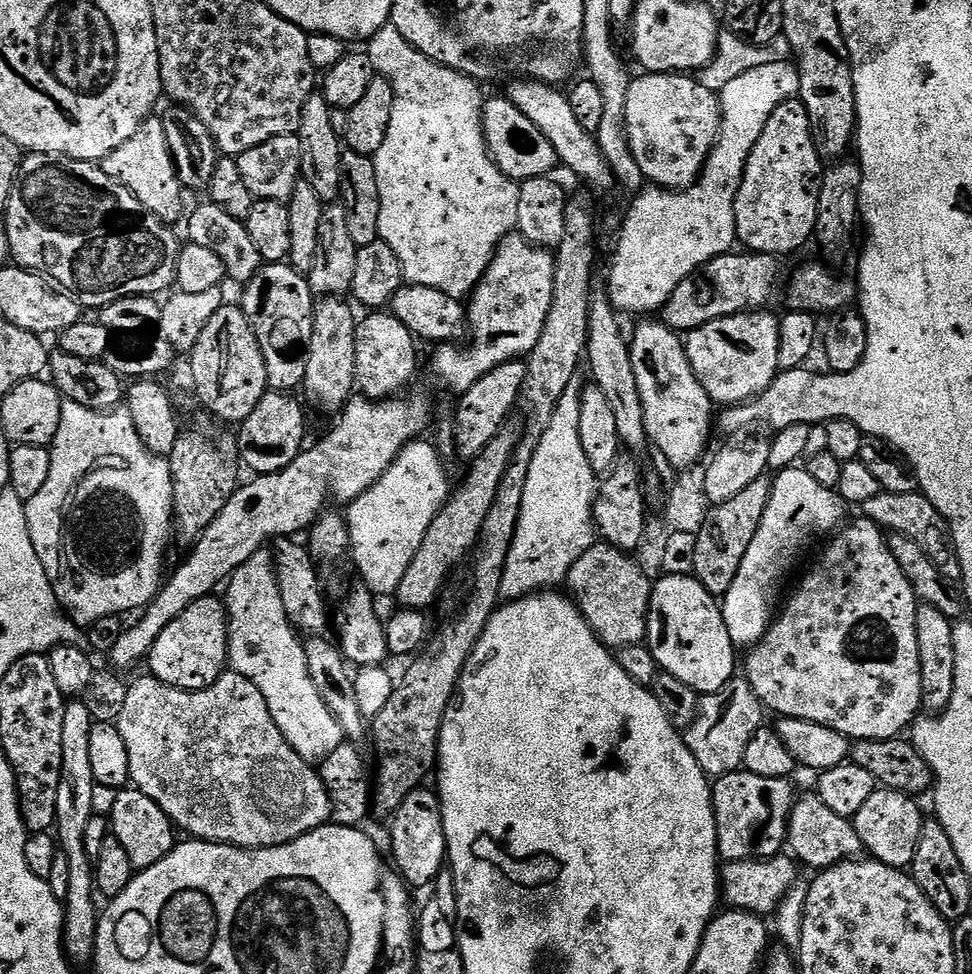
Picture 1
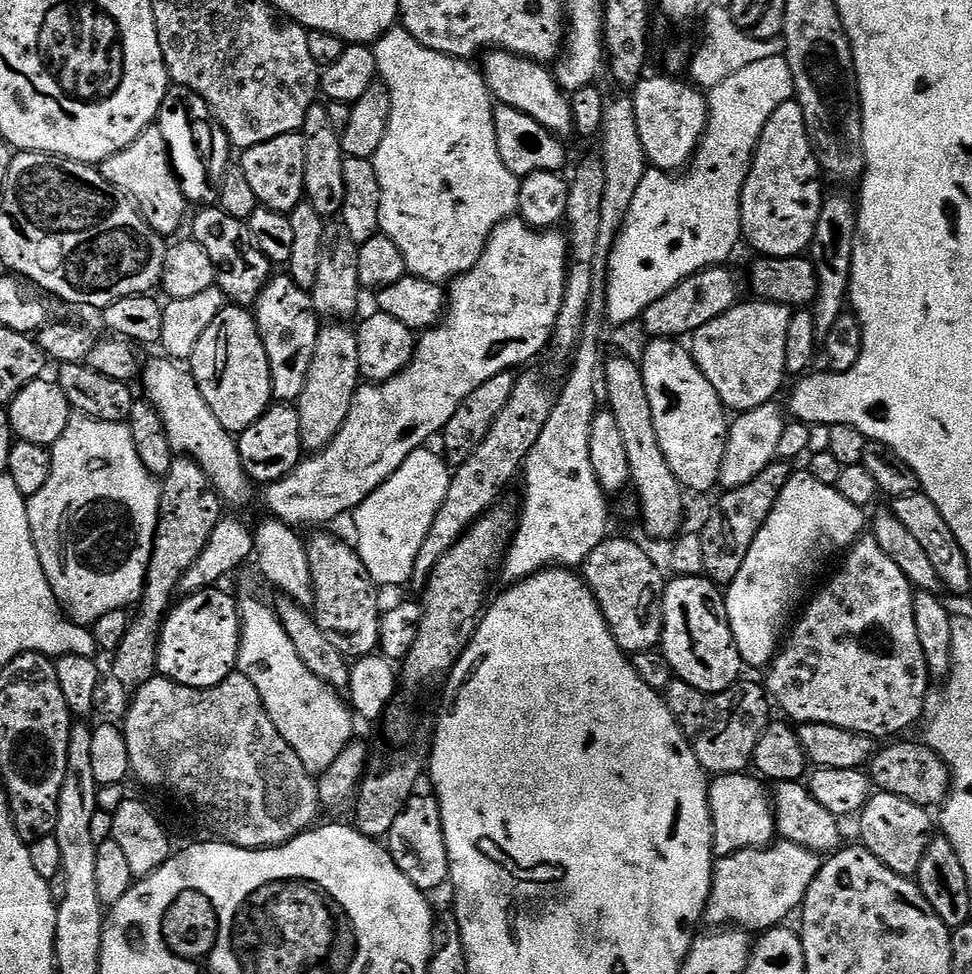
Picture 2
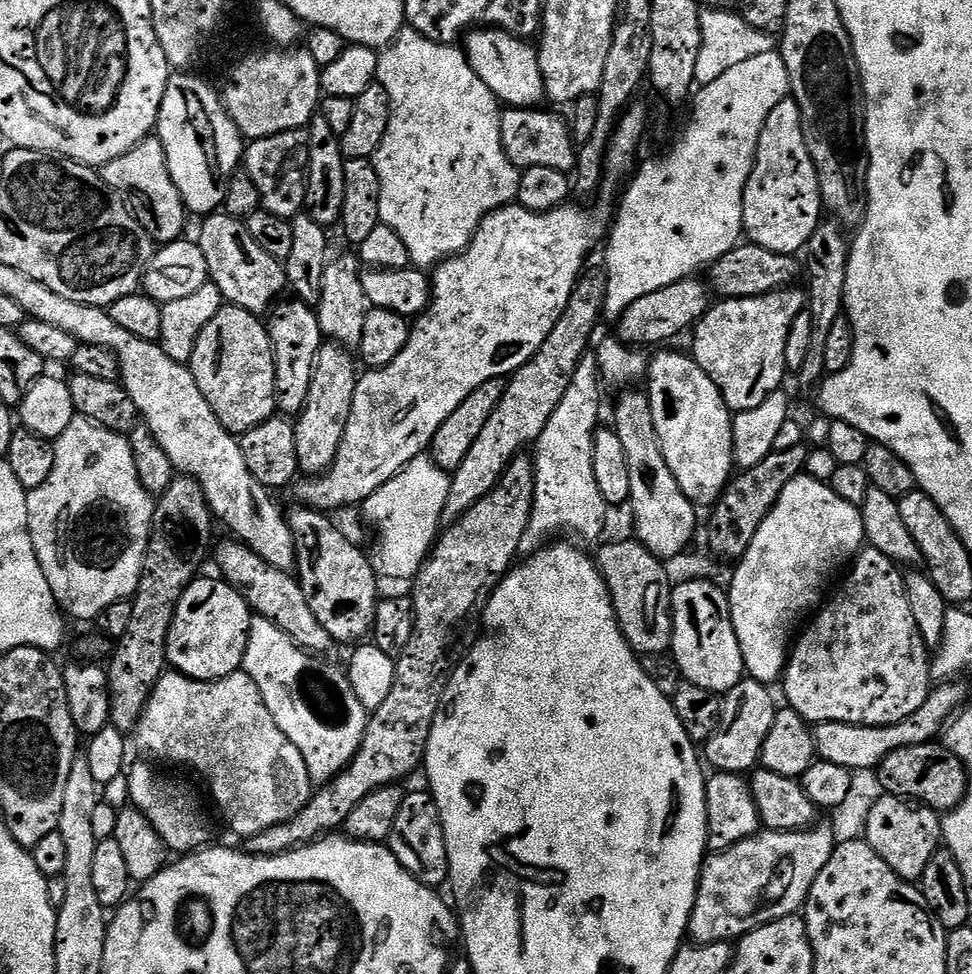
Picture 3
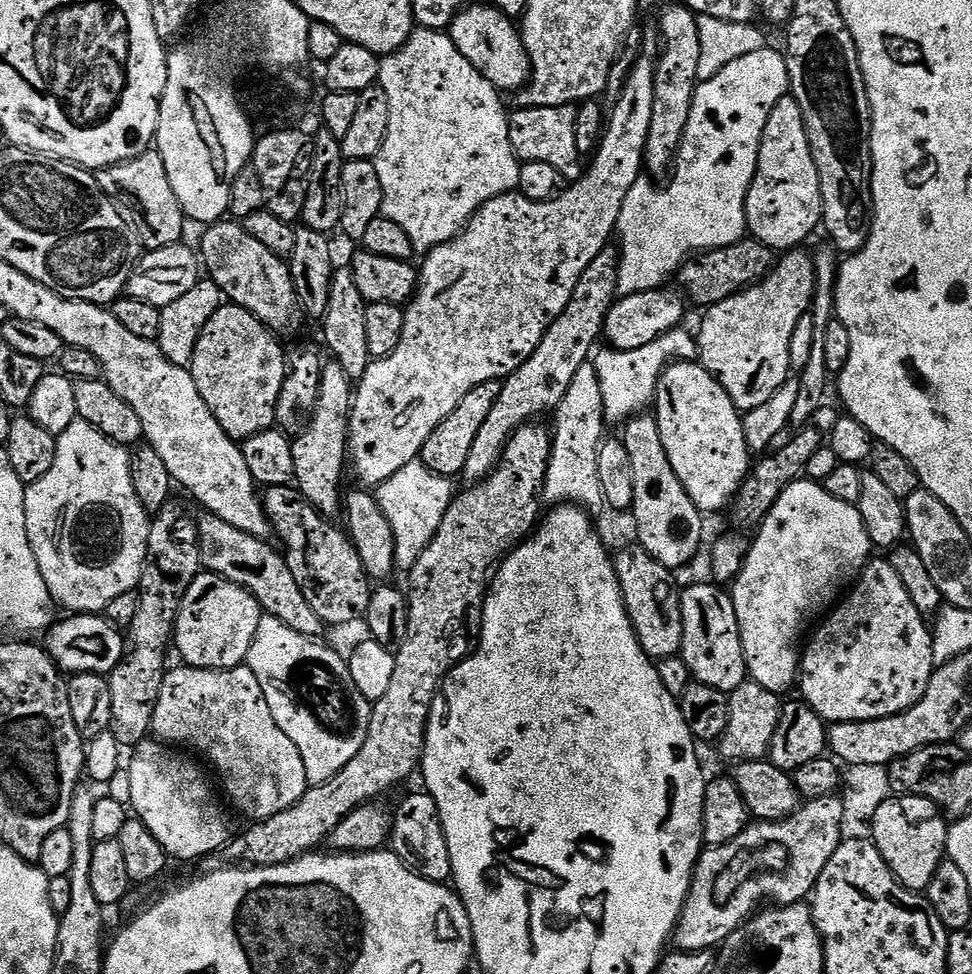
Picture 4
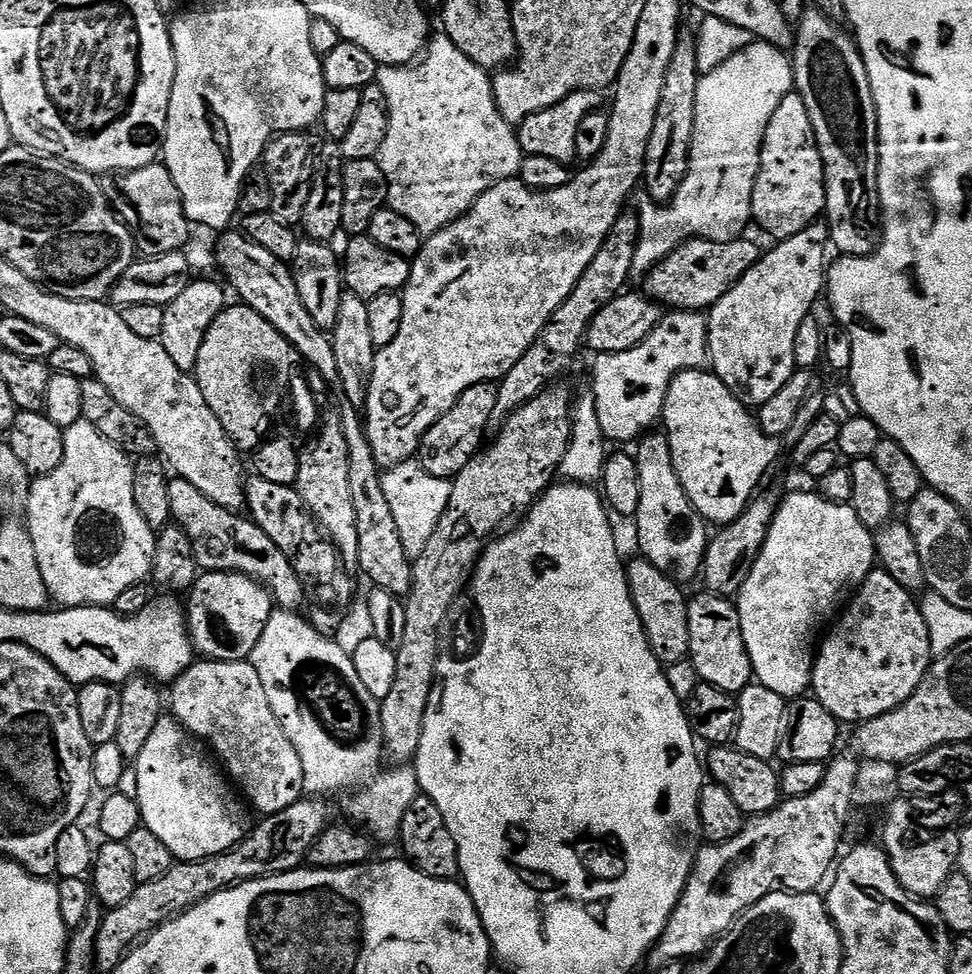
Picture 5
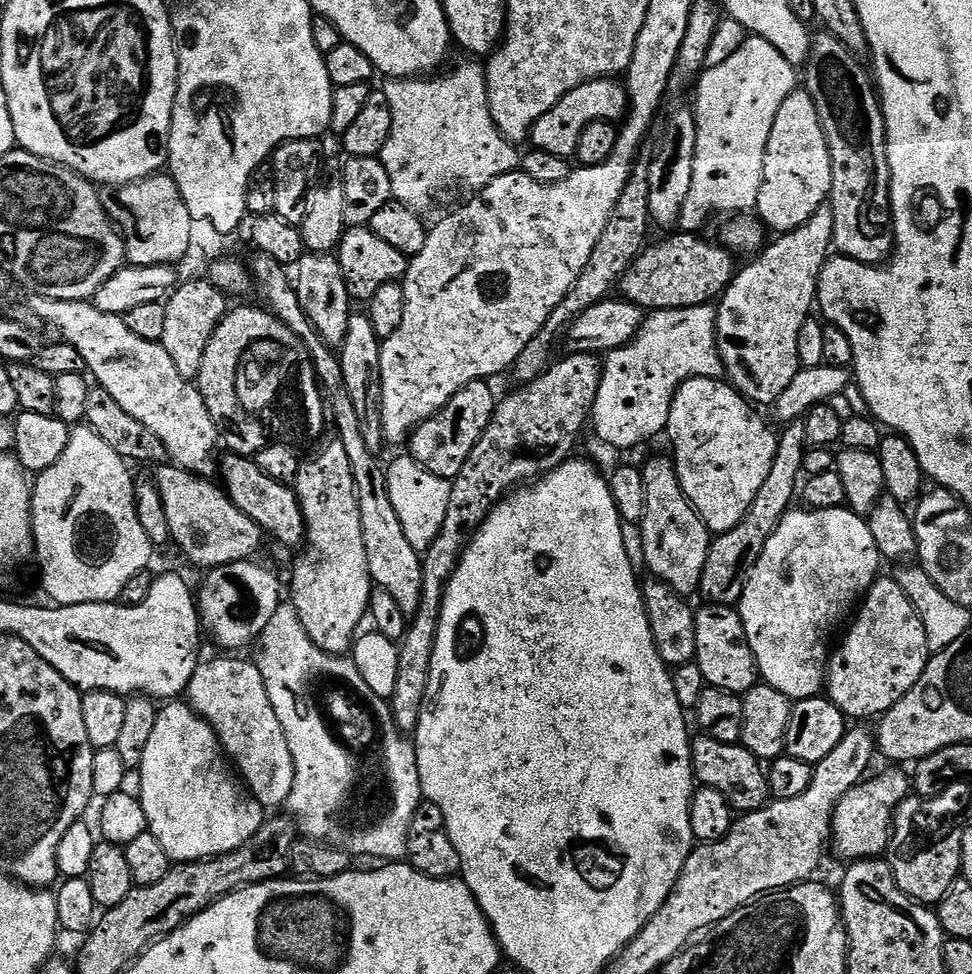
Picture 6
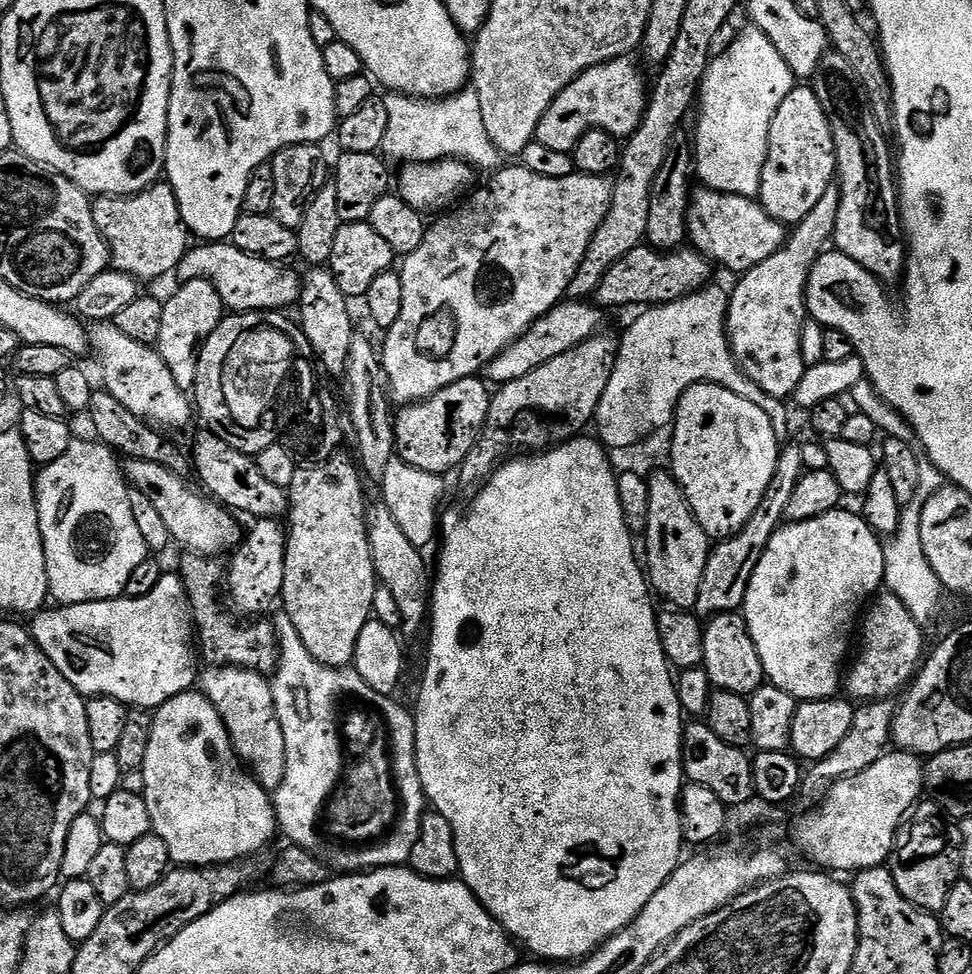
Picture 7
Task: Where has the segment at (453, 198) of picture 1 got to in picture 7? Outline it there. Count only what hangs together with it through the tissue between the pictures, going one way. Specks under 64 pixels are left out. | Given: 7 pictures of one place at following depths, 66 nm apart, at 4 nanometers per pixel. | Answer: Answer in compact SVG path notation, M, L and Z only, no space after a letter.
M471 90L456 92L443 100L420 100L416 96L388 94L383 97L386 106L386 138L382 149L389 161L405 164L433 164L436 160L460 160L473 170L501 167L502 154L490 142L482 123L482 106L478 94Z

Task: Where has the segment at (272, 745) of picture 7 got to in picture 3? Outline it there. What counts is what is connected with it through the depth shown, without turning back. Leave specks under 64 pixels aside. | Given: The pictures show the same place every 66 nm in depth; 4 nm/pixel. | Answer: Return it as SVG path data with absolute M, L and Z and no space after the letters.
M175 670L165 671L150 694L134 739L140 743L142 751L153 756L153 761L185 764L198 775L205 776L212 787L213 802L220 807L233 834L241 838L257 836L272 826L292 820L308 805L314 791L298 746L278 730L278 722L274 722L274 714L270 714L262 698L262 690L258 690L258 682L243 670L221 680L195 680Z

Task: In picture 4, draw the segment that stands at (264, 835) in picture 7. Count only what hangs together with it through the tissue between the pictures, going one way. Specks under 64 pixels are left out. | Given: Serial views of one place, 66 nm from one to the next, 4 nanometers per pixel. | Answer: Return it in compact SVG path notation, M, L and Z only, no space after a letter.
M152 738L136 745L131 753L132 761L126 764L126 771L130 774L130 808L148 827L150 834L158 838L169 857L196 860L229 843L228 816L207 774L183 754L188 755Z

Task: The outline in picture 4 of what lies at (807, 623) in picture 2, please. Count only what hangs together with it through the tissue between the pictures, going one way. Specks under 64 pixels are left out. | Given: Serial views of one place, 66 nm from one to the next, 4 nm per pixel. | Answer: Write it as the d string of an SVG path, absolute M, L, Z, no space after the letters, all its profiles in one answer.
M877 558L869 559L867 566L861 570L858 579L851 585L847 595L827 613L826 619L811 633L810 639L802 648L800 671L798 673L798 692L800 688L801 694L804 695L801 696L803 703L810 705L829 725L841 724L842 722L881 720L882 718L890 718L891 716L897 716L906 710L910 710L910 706L917 704L922 698L922 694L926 694L926 686L930 682L934 671L932 628L930 627L929 621L920 613L918 606L914 606L914 602L910 602L910 594L906 594L906 586L902 586L902 578L898 578L891 559L876 559Z

